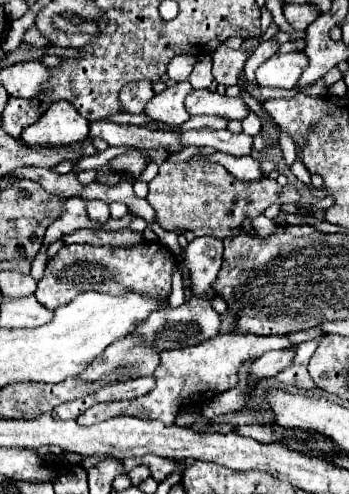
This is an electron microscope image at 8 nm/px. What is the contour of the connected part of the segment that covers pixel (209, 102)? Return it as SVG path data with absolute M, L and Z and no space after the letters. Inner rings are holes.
M208 89L192 91L186 97L186 109L190 111L190 115L218 115L238 121L242 121L250 113L250 107L246 105L242 95L228 97L228 95L212 93Z

